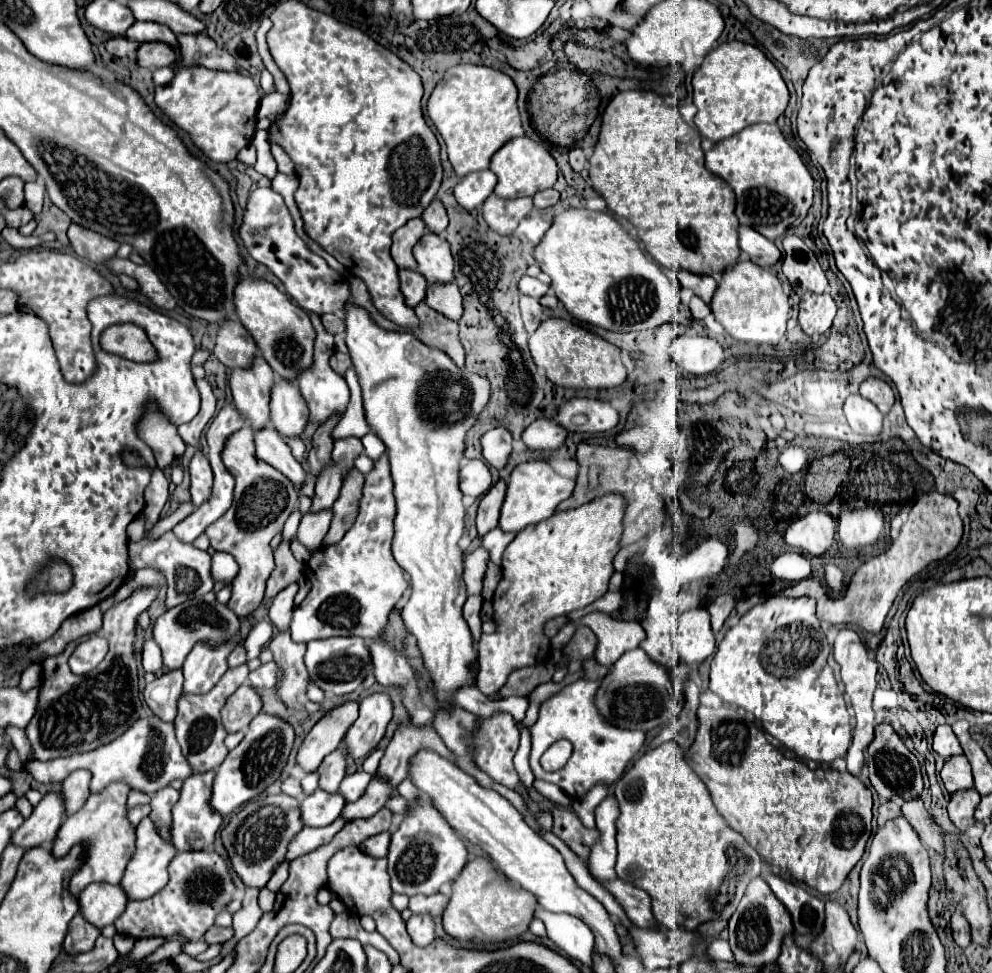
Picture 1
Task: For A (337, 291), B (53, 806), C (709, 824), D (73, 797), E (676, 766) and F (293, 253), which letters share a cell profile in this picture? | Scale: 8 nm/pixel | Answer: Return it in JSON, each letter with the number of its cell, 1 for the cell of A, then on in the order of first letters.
{"A":1,"B":2,"C":3,"D":4,"E":3,"F":1}

